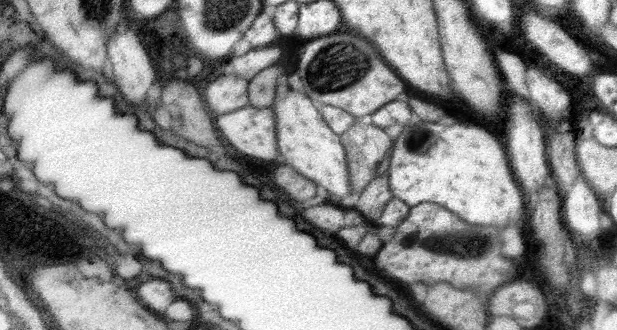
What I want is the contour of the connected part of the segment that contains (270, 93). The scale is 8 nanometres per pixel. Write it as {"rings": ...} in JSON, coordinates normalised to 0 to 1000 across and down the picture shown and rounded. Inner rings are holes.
{"rings":[[[438,200],[421,212],[405,248],[402,248],[402,321],[415,327],[415,333],[428,333],[428,327],[441,327],[444,303],[447,303],[447,273],[454,273],[447,261],[447,230],[464,224],[457,200]]]}

